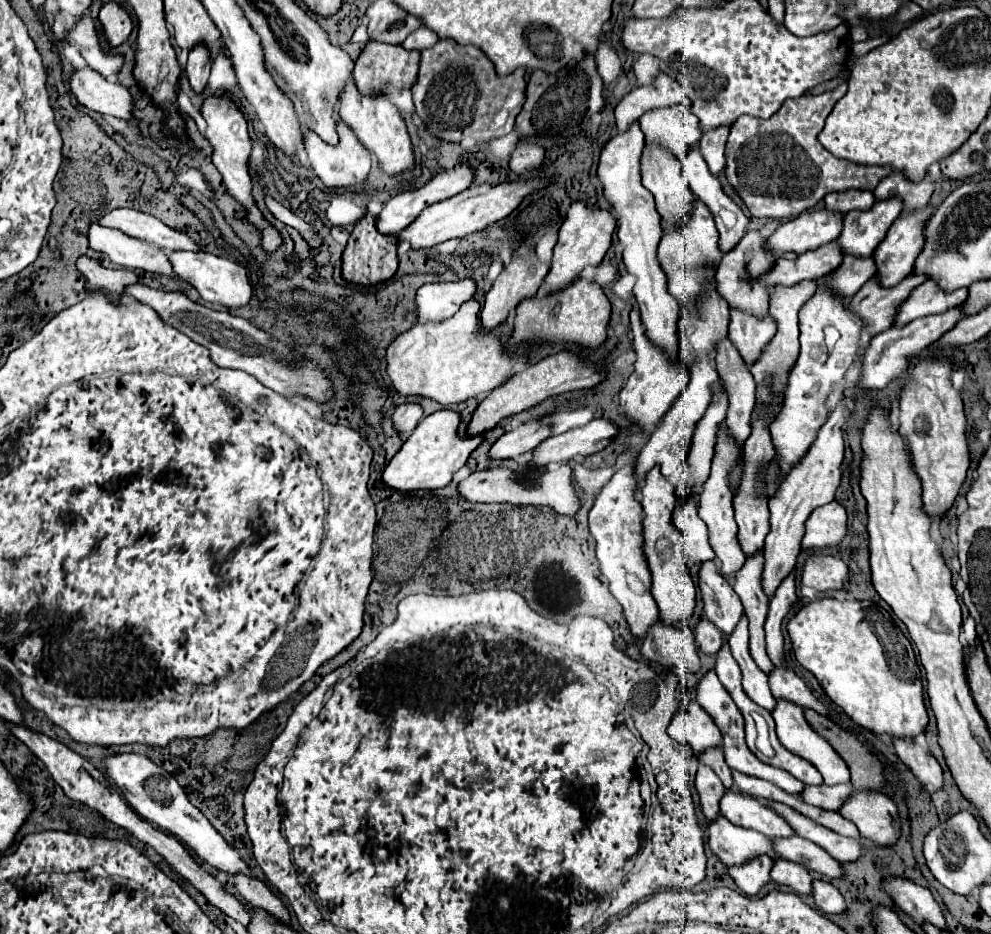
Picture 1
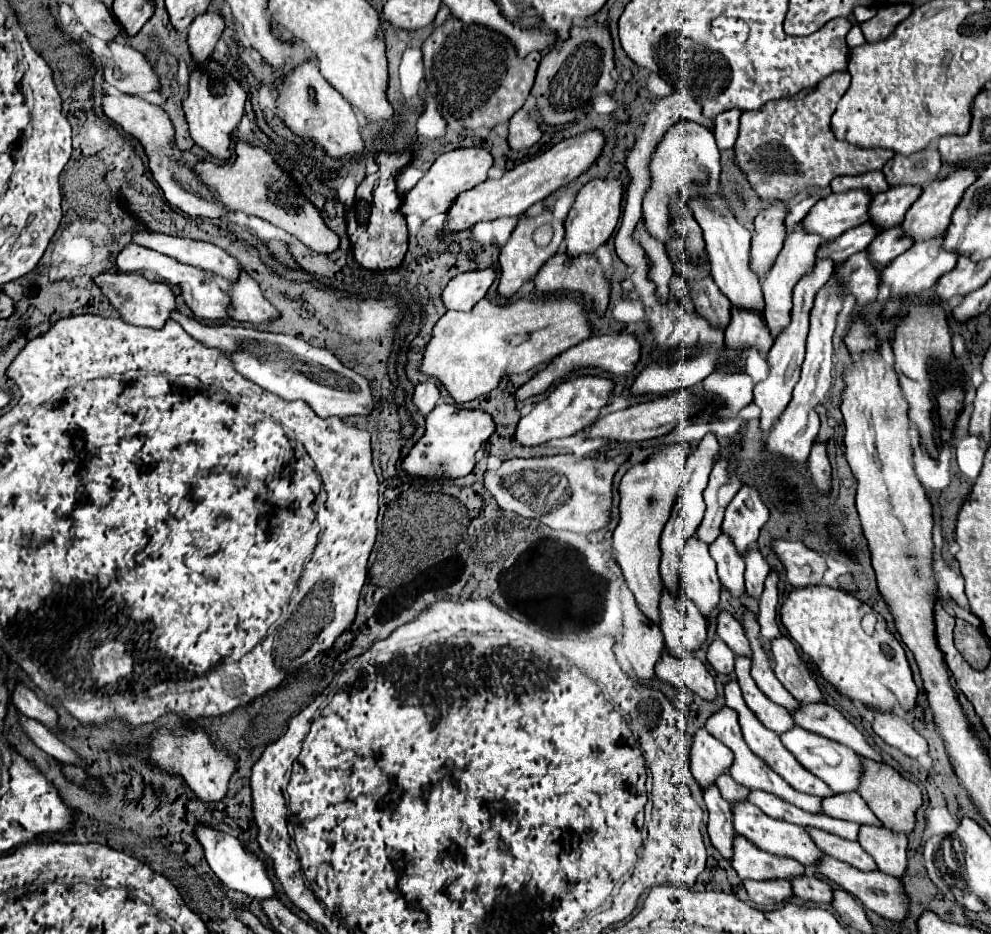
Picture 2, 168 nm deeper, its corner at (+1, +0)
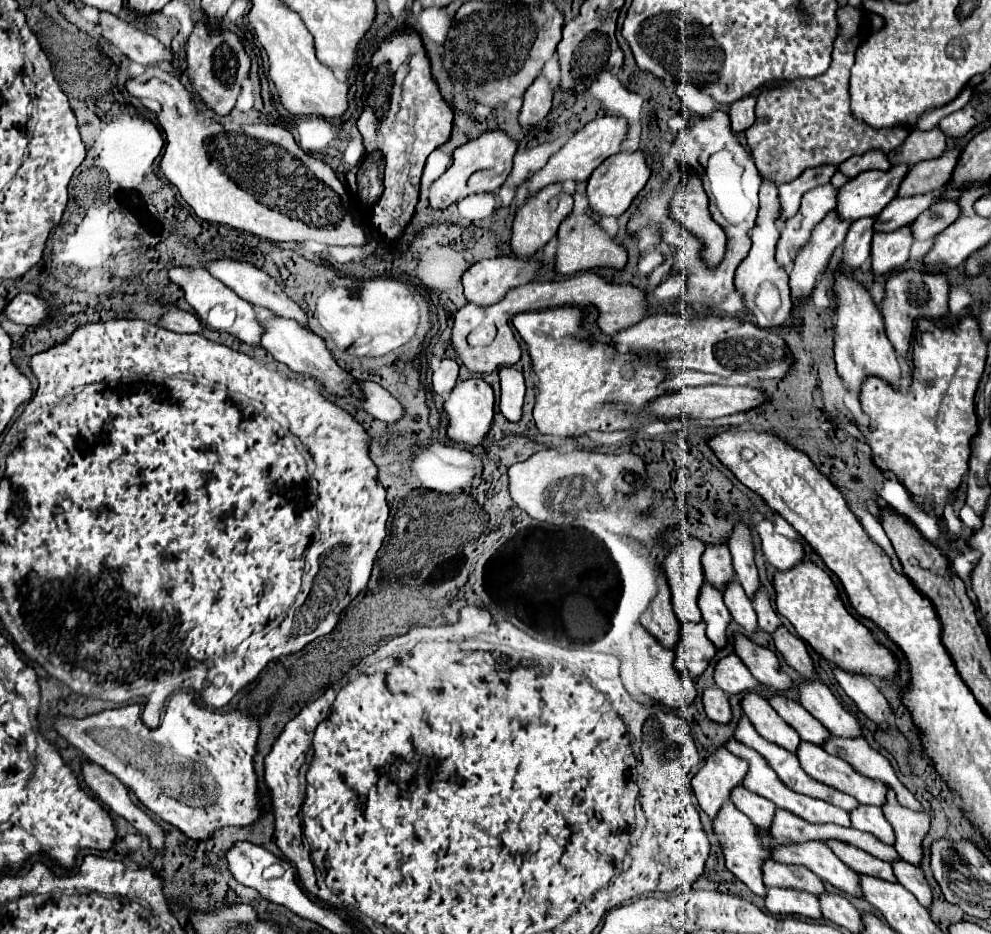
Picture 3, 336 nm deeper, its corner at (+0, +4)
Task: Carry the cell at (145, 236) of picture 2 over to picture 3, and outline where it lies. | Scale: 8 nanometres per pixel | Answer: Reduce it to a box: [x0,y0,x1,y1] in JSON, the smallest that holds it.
[206,259,308,329]

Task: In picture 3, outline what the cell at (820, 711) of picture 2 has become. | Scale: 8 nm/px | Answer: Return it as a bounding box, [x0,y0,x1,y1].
[824,737,922,811]

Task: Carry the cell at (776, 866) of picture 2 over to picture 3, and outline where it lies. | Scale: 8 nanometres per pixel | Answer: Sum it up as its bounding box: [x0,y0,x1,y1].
[764,861,824,895]

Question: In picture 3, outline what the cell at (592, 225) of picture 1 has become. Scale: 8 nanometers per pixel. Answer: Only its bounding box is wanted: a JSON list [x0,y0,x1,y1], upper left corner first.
[588,151,650,217]

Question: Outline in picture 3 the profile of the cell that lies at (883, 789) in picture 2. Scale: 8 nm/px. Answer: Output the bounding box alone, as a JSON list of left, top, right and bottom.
[882,789,930,867]

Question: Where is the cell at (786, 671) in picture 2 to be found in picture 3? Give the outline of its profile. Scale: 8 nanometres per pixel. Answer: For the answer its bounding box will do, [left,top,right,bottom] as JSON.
[800,679,862,737]

